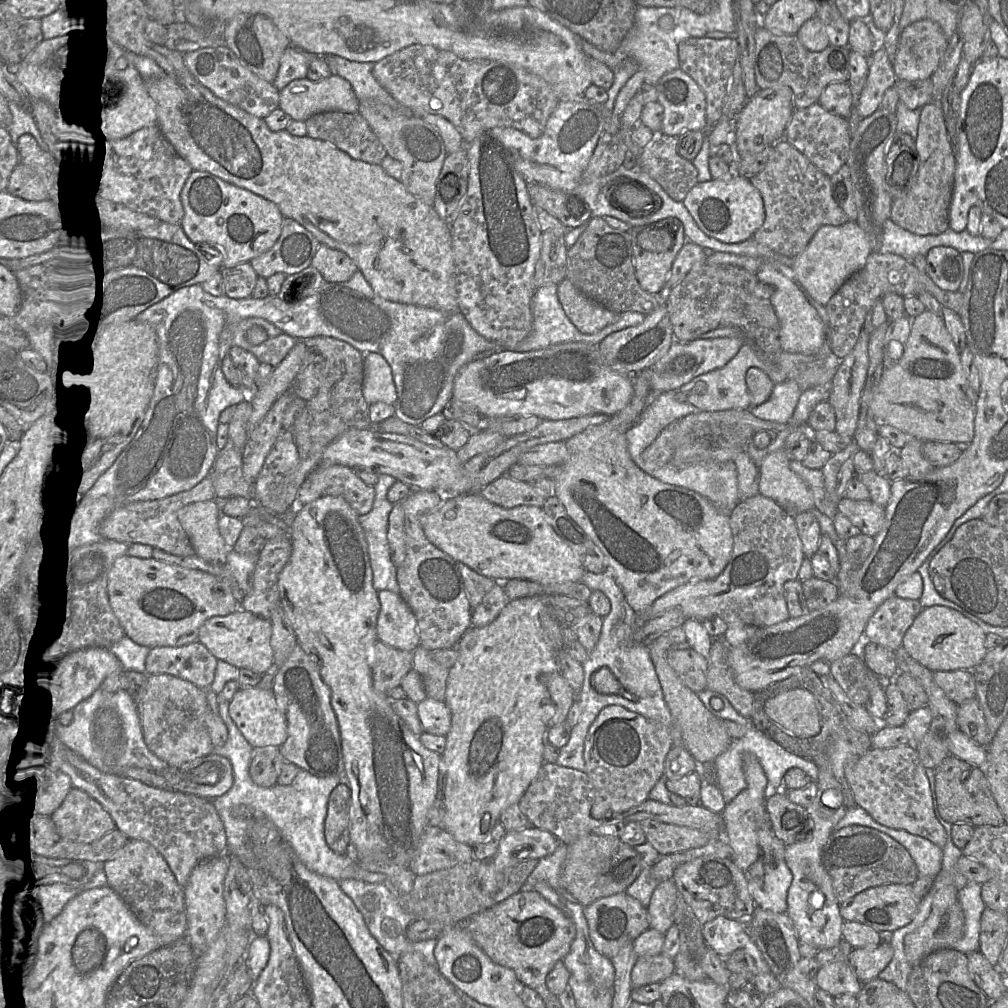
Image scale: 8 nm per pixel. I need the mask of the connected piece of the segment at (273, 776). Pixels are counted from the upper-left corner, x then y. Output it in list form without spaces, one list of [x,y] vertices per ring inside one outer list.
[[[267,746],[254,748],[250,765],[250,776],[259,786],[272,787],[277,783],[286,759],[280,747]]]

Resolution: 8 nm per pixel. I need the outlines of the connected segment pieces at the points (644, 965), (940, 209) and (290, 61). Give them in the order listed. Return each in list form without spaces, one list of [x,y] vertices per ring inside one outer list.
[[[662,953],[637,957],[631,972],[632,989],[661,983],[675,972],[674,961]]]
[[[930,102],[920,109],[915,144],[918,156],[916,180],[907,194],[893,200],[889,219],[915,234],[938,235],[949,228],[948,216],[955,174],[954,149],[938,102]]]
[[[290,42],[281,57],[279,70],[273,85],[280,91],[291,81],[305,78],[309,64],[316,56],[318,55],[294,47]]]

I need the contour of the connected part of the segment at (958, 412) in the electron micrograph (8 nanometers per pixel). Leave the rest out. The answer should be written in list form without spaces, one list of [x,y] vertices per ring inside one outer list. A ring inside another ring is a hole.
[[[929,310],[923,311],[921,314],[911,318],[911,329],[907,339],[902,357],[891,368],[883,370],[878,385],[875,387],[873,399],[870,403],[870,411],[878,424],[888,424],[907,434],[910,438],[920,441],[933,442],[952,442],[970,444],[974,438],[974,419],[976,415],[976,403],[978,393],[976,393],[969,385],[965,373],[962,369],[960,361],[960,352],[957,350],[950,334],[948,333],[943,318],[938,314]]]

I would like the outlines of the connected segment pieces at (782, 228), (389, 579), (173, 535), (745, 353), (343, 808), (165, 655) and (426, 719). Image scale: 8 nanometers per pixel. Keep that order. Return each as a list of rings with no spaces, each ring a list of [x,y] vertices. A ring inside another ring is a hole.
[[[777,141],[774,147],[773,156],[765,168],[750,179],[760,192],[765,208],[764,223],[753,239],[780,255],[796,258],[821,227],[840,226],[849,219],[833,198],[829,176],[787,141]]]
[[[381,474],[378,476],[378,481],[374,485],[375,498],[372,509],[365,515],[359,515],[358,521],[365,532],[365,538],[368,546],[368,554],[370,565],[373,574],[373,587],[376,591],[389,590],[394,593],[400,593],[400,588],[397,582],[396,566],[393,564],[390,546],[387,538],[388,519],[390,512],[394,506],[387,499],[387,493],[390,487],[397,481],[396,478],[390,475]]]
[[[209,473],[200,483],[188,491],[163,499],[137,501],[119,507],[102,522],[100,534],[108,540],[126,544],[149,545],[176,556],[194,556],[196,555],[195,550],[179,521],[178,512],[189,504],[213,501],[215,498],[215,490]]]
[[[744,343],[738,353],[726,365],[693,378],[679,388],[688,403],[700,411],[716,412],[723,410],[743,410],[751,408],[751,397],[745,375],[748,369],[763,370],[774,384],[780,384],[788,377],[775,364],[764,360],[763,356],[750,343]]]
[[[341,783],[330,794],[324,824],[327,845],[340,855],[350,852],[350,806],[350,787]]]
[[[200,642],[179,647],[151,648],[146,658],[146,674],[166,674],[209,689],[218,659]]]
[[[426,697],[417,706],[424,732],[443,736],[448,734],[451,728],[452,714],[446,702]]]

